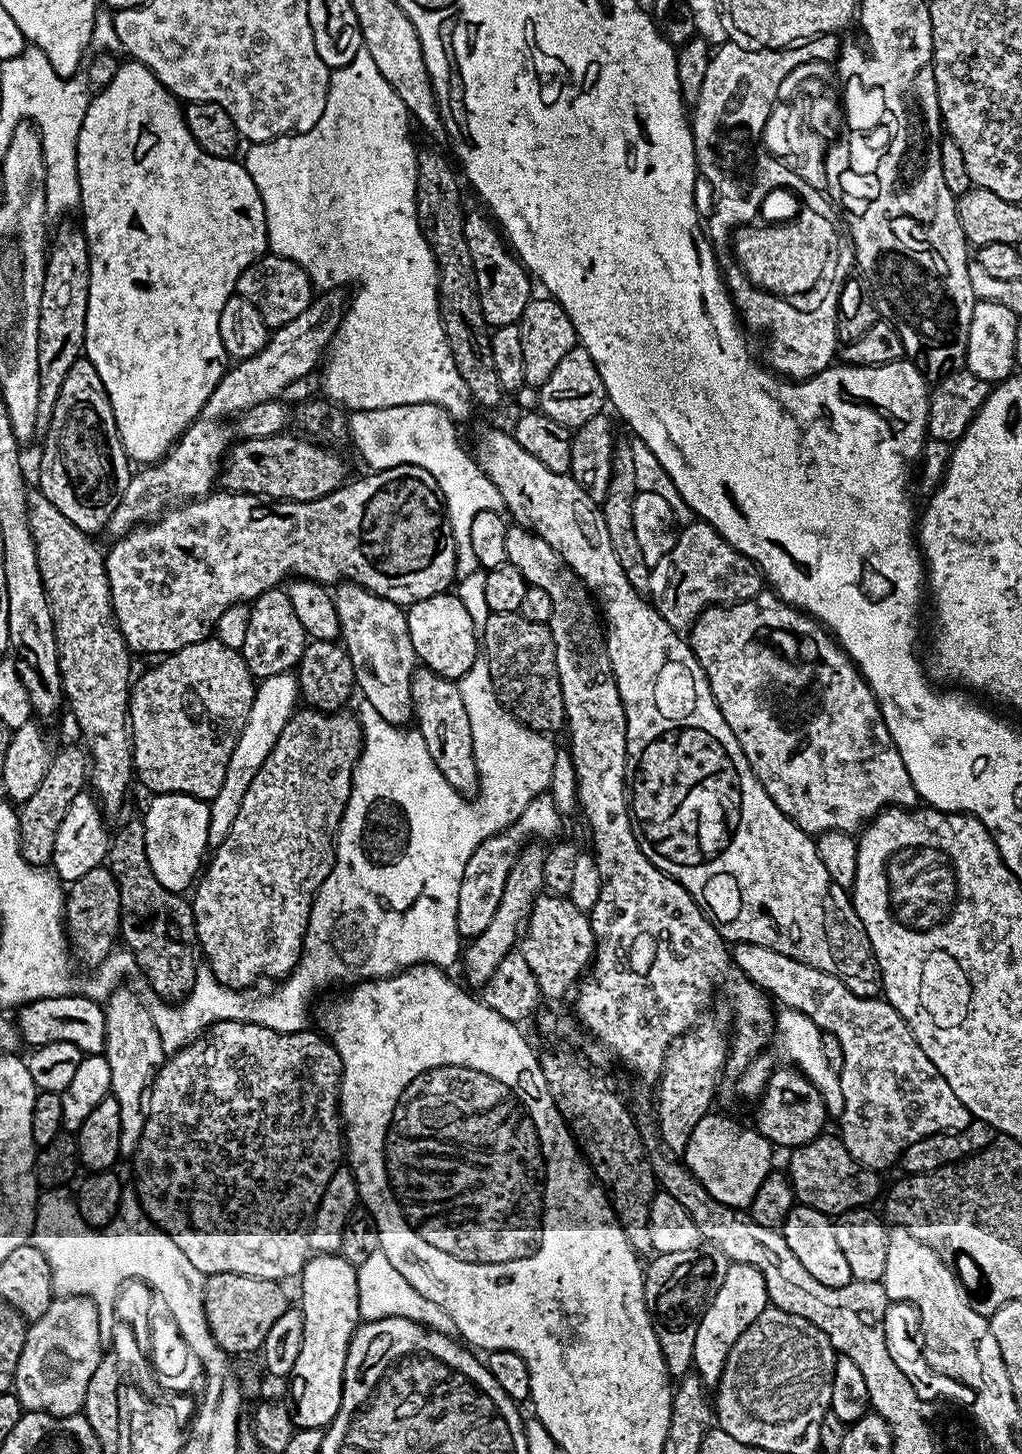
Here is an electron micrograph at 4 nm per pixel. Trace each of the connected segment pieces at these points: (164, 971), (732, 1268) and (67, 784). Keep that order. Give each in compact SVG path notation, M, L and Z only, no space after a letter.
M143 819L128 820L120 830L111 837L108 846L107 867L112 869L120 891L120 927L119 939L124 940L123 947L134 954L134 964L142 975L148 979L148 984L157 992L164 1002L179 1002L192 993L196 981L198 967L198 934L192 913L191 903L181 893L166 890L158 878L154 878L154 870L150 870L150 858L146 858L146 834Z
M729 1263L726 1282L722 1282L718 1294L714 1294L710 1306L706 1306L706 1314L702 1314L702 1322L698 1322L698 1334L694 1337L692 1366L705 1388L712 1390L720 1383L726 1358L734 1342L738 1342L738 1338L746 1334L746 1326L750 1326L750 1322L754 1322L754 1318L758 1318L758 1314L769 1307L766 1278L762 1278L754 1266Z
M83 747L64 748L53 755L38 790L34 790L34 794L30 794L30 798L26 798L26 802L18 808L18 842L26 863L33 864L35 868L51 865L58 826L62 826L62 817L66 815L70 802L74 802L79 792L85 791L89 776L90 761Z

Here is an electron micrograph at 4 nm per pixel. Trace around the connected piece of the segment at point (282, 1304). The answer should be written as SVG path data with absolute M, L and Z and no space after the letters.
M214 1274L204 1281L204 1309L206 1322L218 1346L229 1354L235 1352L259 1353L266 1342L266 1334L274 1322L288 1311L290 1301L284 1293L285 1285L275 1280L250 1278L246 1274Z

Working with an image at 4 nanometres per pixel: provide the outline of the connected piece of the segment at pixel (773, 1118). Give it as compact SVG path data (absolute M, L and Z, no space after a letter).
M783 1067L777 1072L775 1069L764 1085L763 1093L759 1097L760 1109L756 1112L754 1127L777 1149L791 1150L800 1148L815 1136L821 1135L825 1131L824 1120L827 1121L829 1115L822 1094L818 1094L816 1087L804 1075L797 1072L795 1067Z

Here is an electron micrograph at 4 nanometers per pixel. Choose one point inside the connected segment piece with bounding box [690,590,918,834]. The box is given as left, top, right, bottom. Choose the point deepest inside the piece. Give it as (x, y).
(812, 731)

